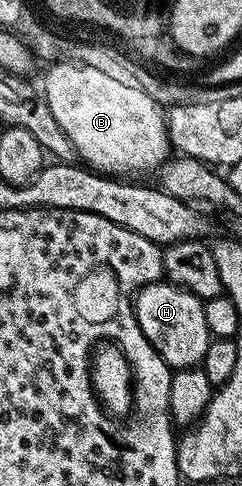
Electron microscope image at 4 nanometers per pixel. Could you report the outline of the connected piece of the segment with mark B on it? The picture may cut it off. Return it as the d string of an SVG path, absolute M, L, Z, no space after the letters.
M67 60L49 65L47 70L43 93L48 107L50 112L54 112L54 120L62 124L62 132L70 136L70 144L74 144L79 161L85 167L109 176L136 176L139 170L155 172L163 162L168 161L170 143L166 114L149 91L140 90L130 82L114 80L106 76L106 72L98 72L98 68Z

